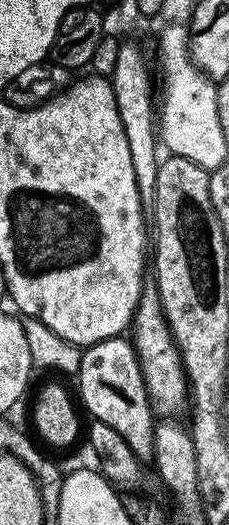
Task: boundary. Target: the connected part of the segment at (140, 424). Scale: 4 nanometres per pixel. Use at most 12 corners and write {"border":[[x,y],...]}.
{"border":[[132,340],[82,352],[75,381],[92,420],[152,462],[155,410]]}

